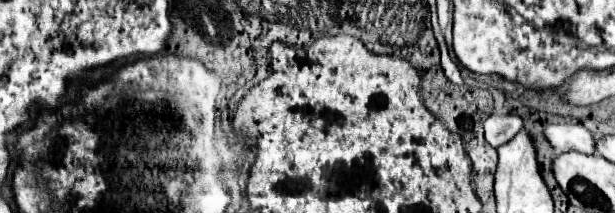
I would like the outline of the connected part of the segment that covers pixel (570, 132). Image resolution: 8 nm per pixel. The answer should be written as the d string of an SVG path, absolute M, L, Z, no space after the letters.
M549 124L545 126L545 136L557 154L571 150L587 156L595 154L595 138L581 124Z

